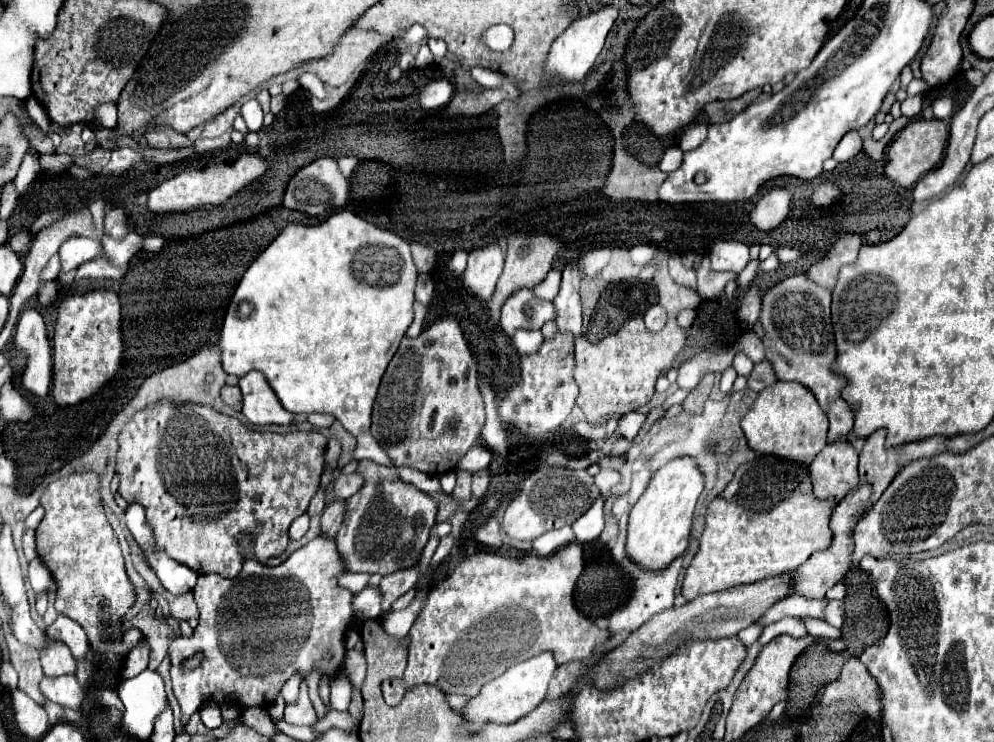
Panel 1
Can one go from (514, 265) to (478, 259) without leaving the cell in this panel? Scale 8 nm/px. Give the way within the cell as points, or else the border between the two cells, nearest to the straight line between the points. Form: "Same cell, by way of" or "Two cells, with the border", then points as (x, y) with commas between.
Two cells, with the border (485, 304), (488, 301), (490, 301), (490, 299), (493, 297), (499, 276), (501, 276), (502, 274), (504, 268), (504, 248)

